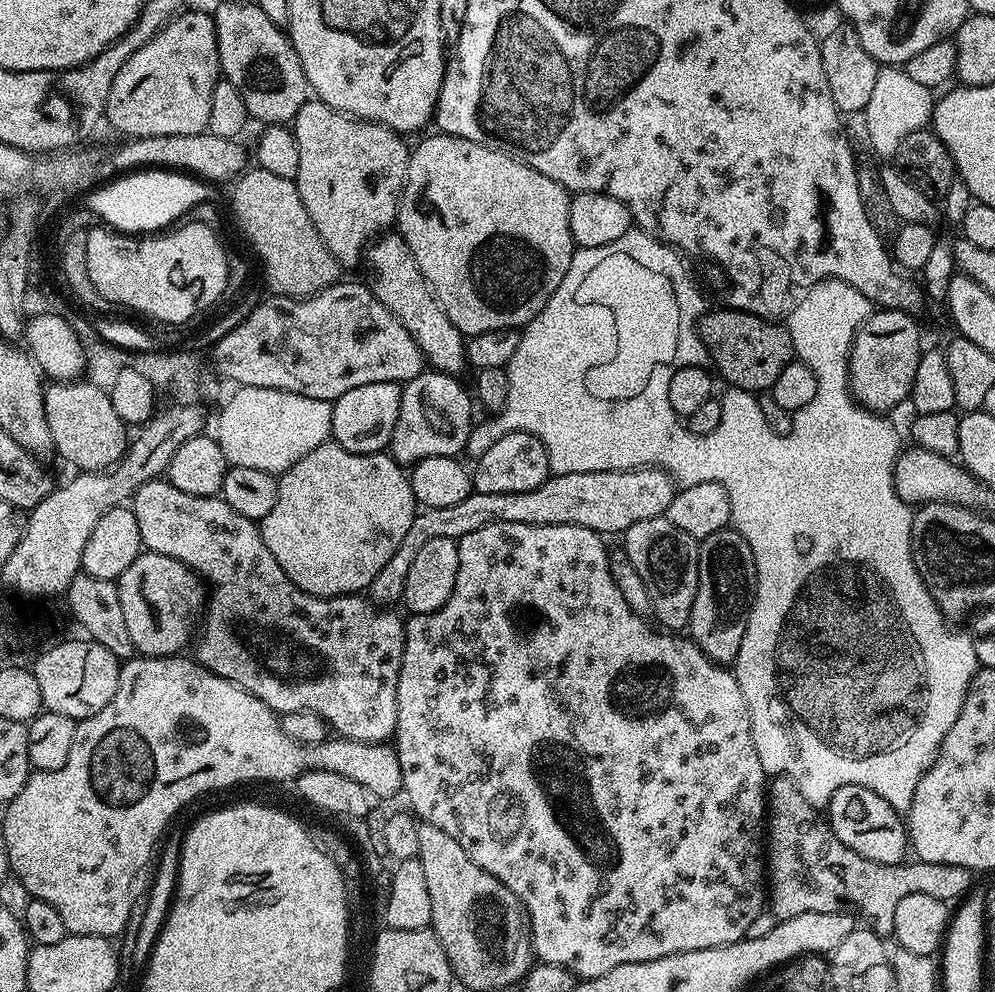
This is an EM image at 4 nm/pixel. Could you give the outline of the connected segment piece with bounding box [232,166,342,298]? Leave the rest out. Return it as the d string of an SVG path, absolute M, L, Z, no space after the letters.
M259 166L253 169L253 172L245 171L235 181L237 184L232 192L232 208L236 211L236 220L240 223L241 230L248 235L253 250L264 259L264 276L272 287L271 291L277 296L303 298L315 296L322 289L337 283L341 279L342 269L322 242L314 222L310 222L310 214L306 214L306 206L302 206L295 179L280 178Z

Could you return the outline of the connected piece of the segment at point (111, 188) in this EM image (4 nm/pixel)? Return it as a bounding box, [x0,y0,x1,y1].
[86,170,209,234]

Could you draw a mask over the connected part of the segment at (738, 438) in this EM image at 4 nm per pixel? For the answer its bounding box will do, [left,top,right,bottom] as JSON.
[487,230,978,813]

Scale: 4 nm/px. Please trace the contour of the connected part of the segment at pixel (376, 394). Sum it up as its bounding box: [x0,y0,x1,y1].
[331,382,400,454]

